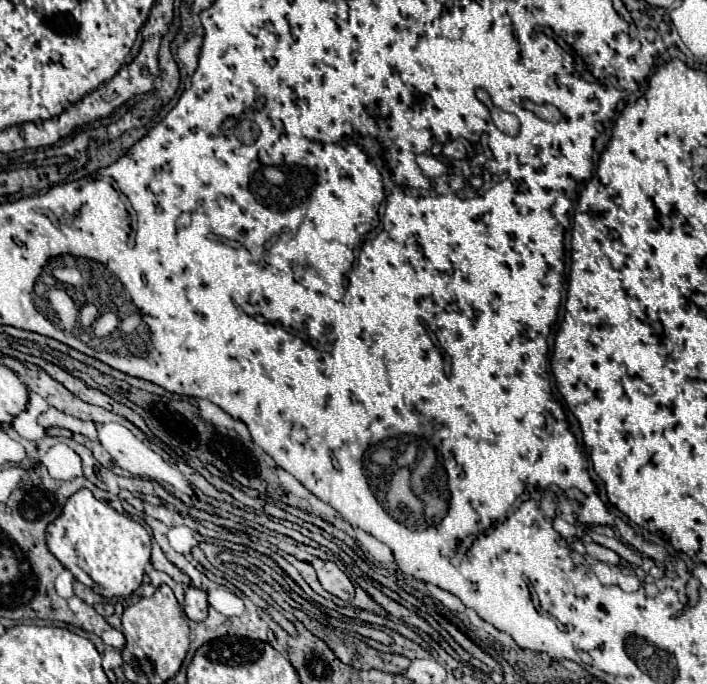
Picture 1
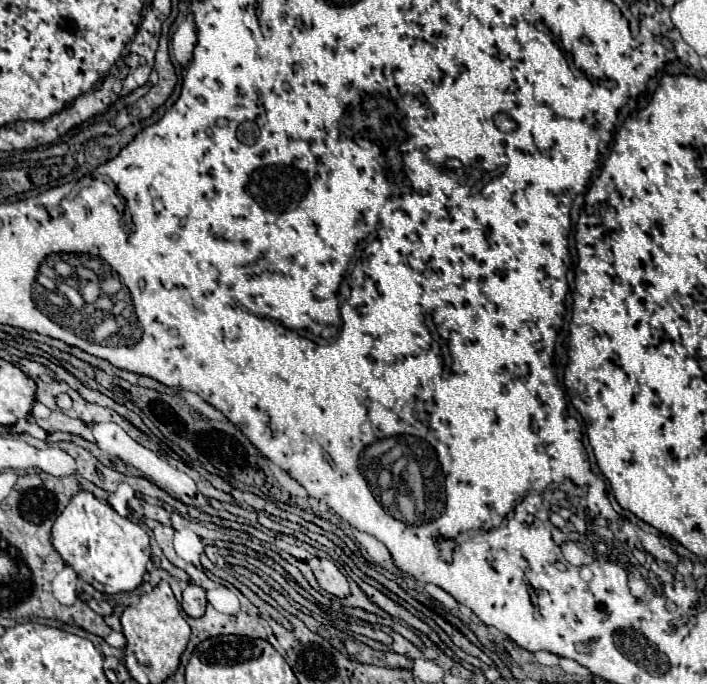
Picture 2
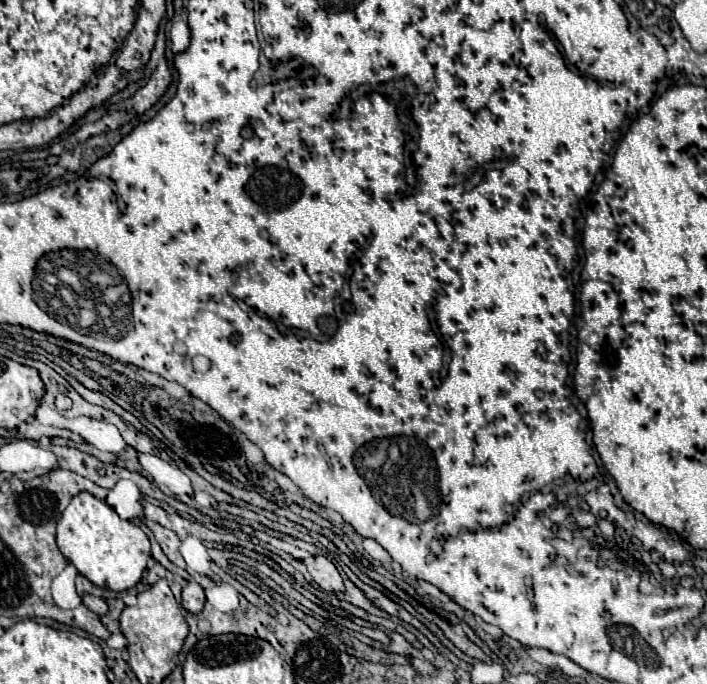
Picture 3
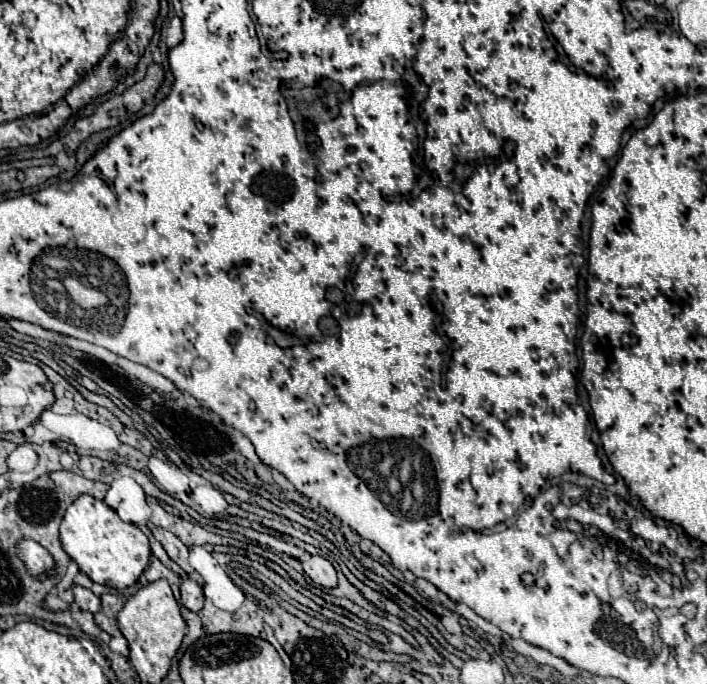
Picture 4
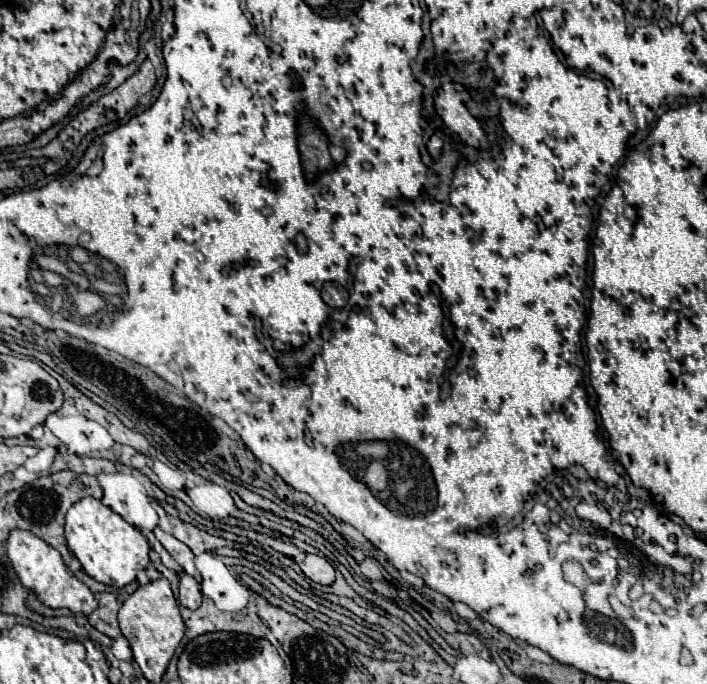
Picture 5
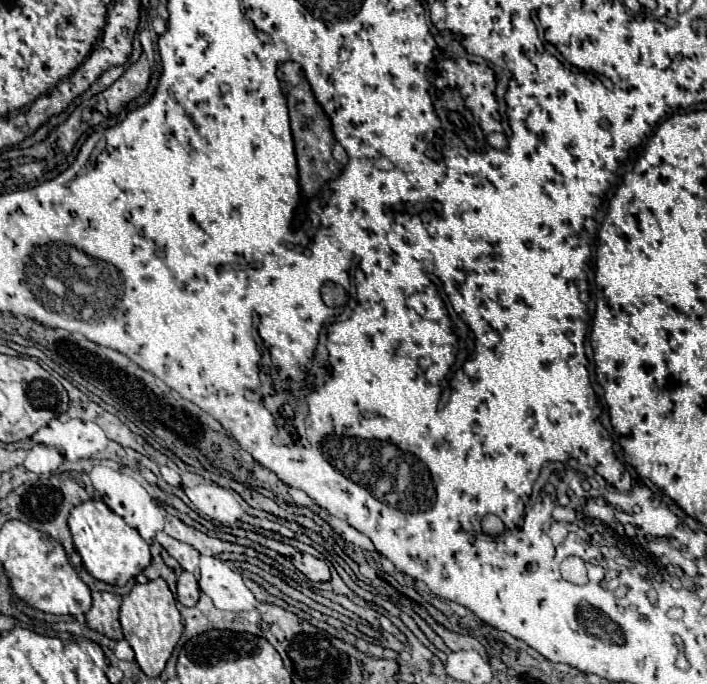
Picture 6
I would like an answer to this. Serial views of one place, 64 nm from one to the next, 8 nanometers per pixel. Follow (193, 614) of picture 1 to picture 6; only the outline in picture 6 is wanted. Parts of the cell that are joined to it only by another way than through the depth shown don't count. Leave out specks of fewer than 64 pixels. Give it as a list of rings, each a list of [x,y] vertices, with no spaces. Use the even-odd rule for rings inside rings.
[[[182,572],[178,576],[178,590],[176,590],[176,596],[178,596],[178,602],[184,604],[184,606],[194,606],[200,598],[200,588],[198,588],[198,582],[196,578],[190,574],[190,572]]]

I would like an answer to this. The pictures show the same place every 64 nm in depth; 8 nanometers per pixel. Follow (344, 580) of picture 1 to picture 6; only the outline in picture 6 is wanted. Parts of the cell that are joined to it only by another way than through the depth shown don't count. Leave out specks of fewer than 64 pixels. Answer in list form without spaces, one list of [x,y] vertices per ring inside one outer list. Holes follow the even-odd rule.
[[[290,552],[288,558],[292,560],[292,564],[310,580],[314,582],[328,582],[330,580],[330,570],[326,566],[326,562],[314,558],[314,556],[300,556],[300,552]]]

